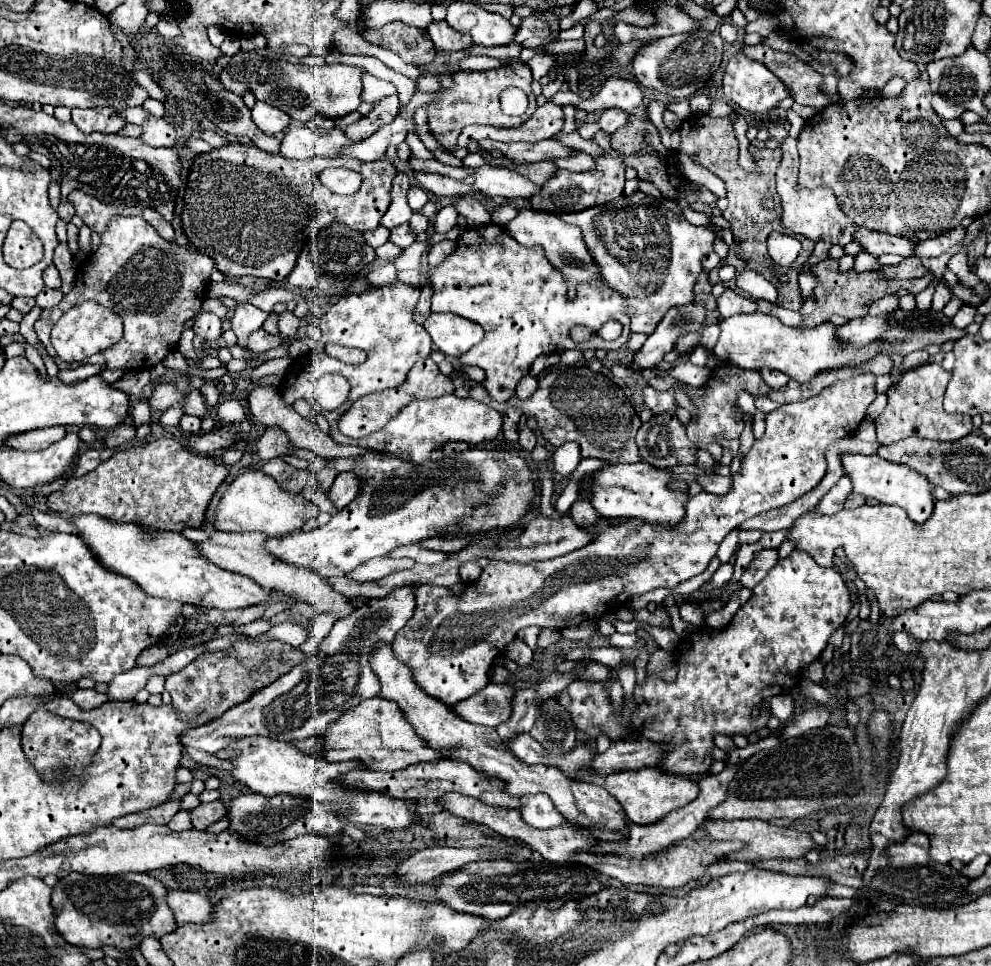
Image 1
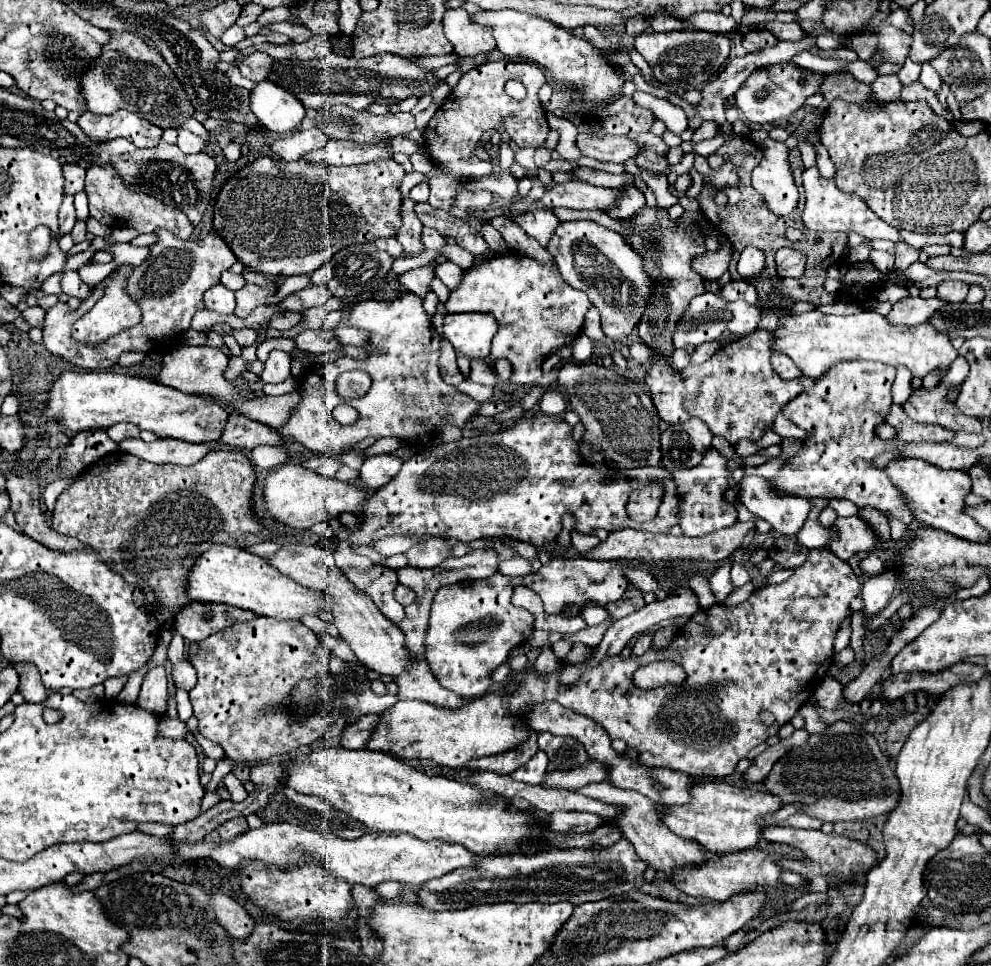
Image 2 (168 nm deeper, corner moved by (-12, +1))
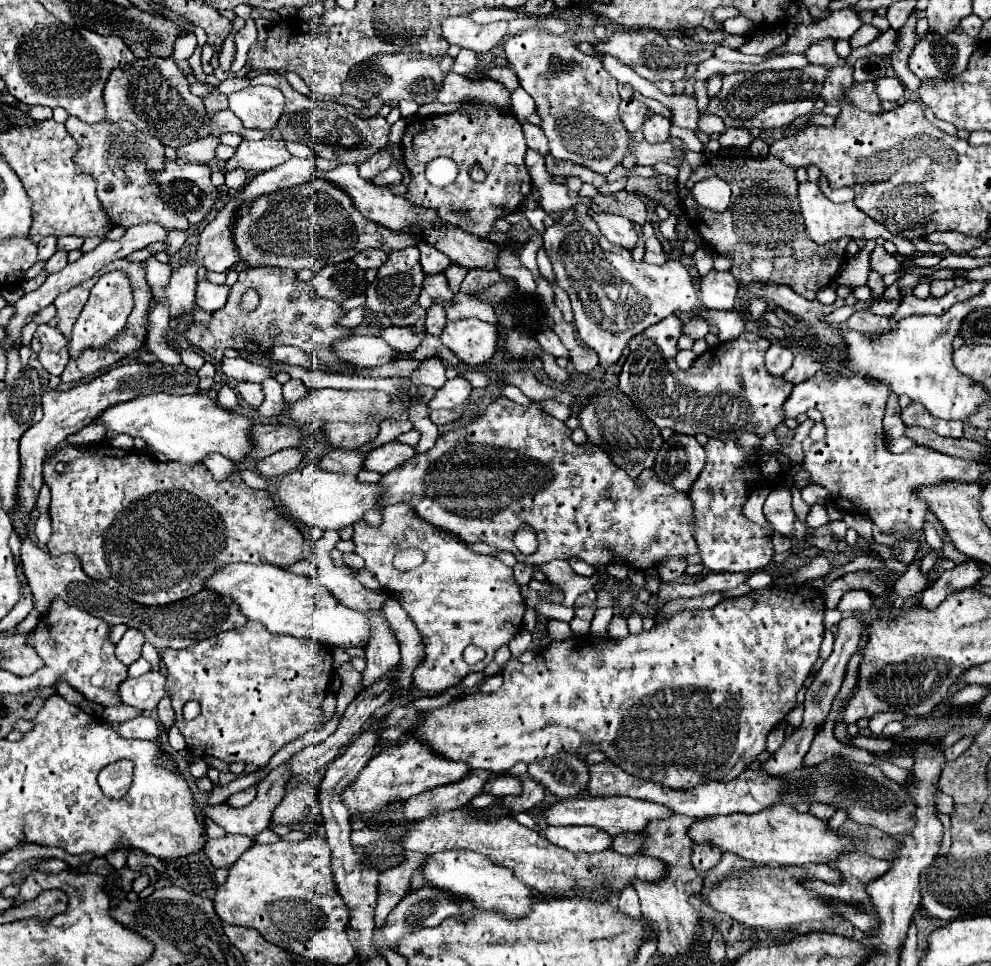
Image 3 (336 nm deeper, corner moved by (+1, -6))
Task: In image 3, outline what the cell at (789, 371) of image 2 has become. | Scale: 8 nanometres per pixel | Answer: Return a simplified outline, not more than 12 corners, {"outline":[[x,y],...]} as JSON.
{"outline":[[778,344],[766,352],[766,370],[782,376],[792,366],[792,352]]}

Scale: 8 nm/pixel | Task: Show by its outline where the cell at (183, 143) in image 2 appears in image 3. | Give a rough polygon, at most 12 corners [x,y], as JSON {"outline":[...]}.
{"outline":[[206,136],[176,148],[182,162],[210,164],[218,146]]}

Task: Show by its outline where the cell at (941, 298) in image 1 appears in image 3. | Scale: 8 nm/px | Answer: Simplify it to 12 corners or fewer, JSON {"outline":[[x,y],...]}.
{"outline":[[936,280],[930,284],[930,294],[940,298],[954,288],[954,280]]}

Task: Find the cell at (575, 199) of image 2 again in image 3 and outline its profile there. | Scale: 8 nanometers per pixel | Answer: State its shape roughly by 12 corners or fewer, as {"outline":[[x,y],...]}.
{"outline":[[590,212],[602,236],[632,248],[638,240],[628,218]]}

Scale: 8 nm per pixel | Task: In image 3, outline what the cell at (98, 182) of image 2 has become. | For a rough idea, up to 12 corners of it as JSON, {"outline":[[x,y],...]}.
{"outline":[[130,122],[64,126],[112,226],[188,230],[148,170],[164,146]]}

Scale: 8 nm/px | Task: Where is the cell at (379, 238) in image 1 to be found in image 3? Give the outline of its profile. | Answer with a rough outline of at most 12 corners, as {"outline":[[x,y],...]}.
{"outline":[[384,250],[358,252],[354,264],[358,268],[380,268],[388,254]]}

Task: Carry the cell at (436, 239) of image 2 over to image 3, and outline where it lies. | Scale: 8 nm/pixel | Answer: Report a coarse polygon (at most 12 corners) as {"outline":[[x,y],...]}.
{"outline":[[422,242],[420,264],[426,274],[440,274],[450,266],[450,258]]}

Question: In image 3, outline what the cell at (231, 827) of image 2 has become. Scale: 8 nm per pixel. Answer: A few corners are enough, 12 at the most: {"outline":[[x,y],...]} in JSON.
{"outline":[[242,834],[210,838],[206,856],[228,868],[254,842]]}

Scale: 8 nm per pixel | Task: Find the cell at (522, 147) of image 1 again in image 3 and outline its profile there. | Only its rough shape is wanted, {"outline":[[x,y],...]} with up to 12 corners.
{"outline":[[630,138],[626,154],[638,166],[654,166],[682,152],[668,142],[648,144]]}

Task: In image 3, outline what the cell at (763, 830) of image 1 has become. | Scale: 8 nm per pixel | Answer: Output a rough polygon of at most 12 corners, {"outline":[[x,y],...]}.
{"outline":[[859,851],[834,863],[842,882],[808,882],[818,896],[866,902],[866,882],[890,862]]}

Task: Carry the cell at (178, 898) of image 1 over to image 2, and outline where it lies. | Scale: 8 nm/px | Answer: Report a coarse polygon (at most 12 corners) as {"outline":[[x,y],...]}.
{"outline":[[213,895],[211,911],[233,939],[245,941],[255,919],[235,899]]}

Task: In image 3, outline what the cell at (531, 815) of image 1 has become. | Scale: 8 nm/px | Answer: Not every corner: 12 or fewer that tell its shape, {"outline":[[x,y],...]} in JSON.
{"outline":[[546,826],[542,834],[572,852],[600,852],[612,844],[590,826]]}

